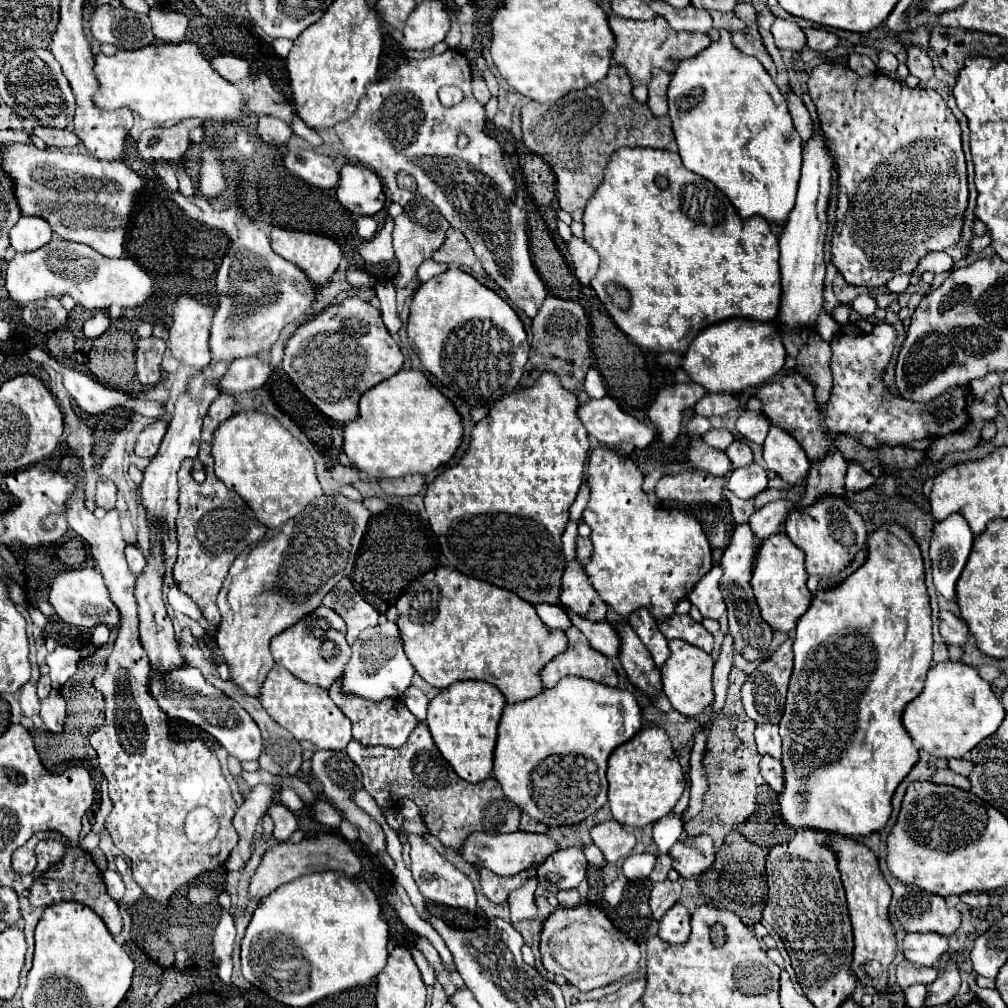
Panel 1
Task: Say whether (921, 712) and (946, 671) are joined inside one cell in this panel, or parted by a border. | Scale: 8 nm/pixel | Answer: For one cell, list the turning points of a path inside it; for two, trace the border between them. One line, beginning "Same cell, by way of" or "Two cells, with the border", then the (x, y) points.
Same cell, by way of (931, 692)

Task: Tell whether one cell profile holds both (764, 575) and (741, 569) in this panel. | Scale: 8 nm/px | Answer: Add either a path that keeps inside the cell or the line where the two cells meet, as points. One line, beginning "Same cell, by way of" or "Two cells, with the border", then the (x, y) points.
Two cells, with the border (753, 569), (750, 583), (757, 601), (757, 606), (759, 607), (763, 620), (766, 620), (769, 623), (769, 626), (771, 626), (771, 628), (774, 631)

